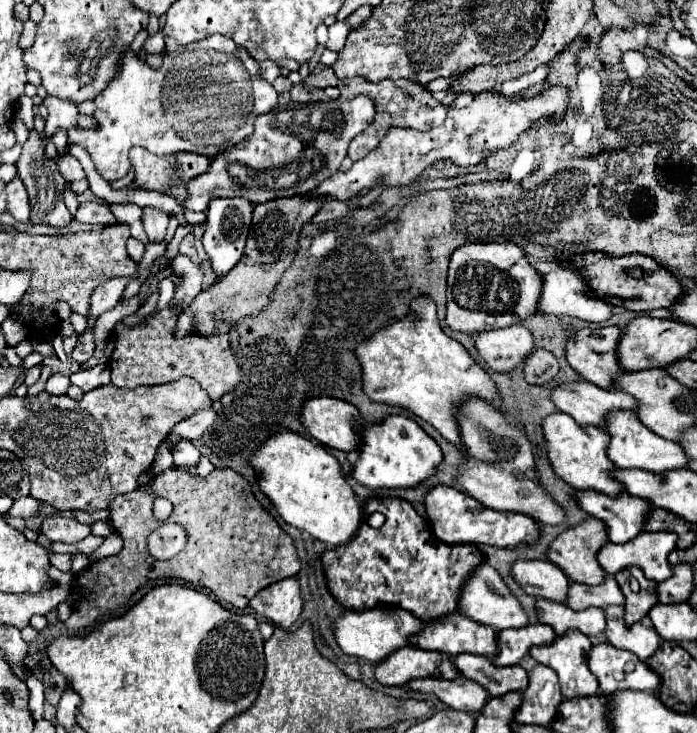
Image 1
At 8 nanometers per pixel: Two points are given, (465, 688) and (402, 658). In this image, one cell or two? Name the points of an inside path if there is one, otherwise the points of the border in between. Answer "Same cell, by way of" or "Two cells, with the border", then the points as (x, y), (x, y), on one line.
Two cells, with the border (405, 686), (405, 683), (408, 683), (413, 679), (436, 677), (439, 679), (453, 680), (459, 677), (460, 674)

